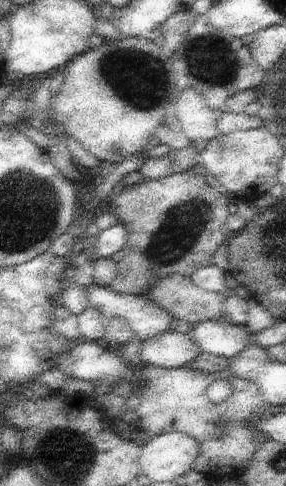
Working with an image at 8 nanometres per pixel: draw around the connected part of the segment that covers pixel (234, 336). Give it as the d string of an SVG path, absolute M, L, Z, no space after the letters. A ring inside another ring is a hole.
M224 319L198 322L190 334L201 351L228 359L253 342L253 334L246 326L231 324Z

